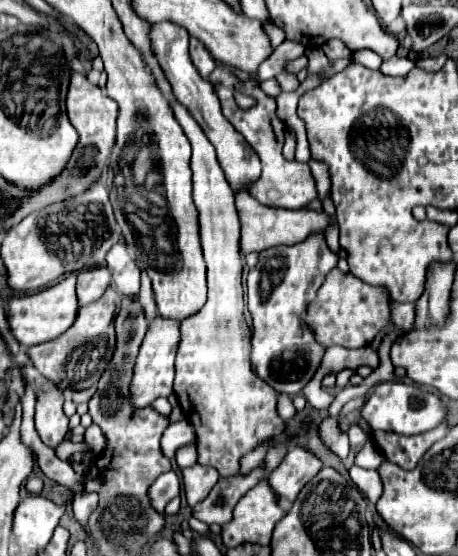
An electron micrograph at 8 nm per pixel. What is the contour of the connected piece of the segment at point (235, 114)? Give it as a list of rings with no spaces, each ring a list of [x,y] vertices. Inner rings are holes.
[[[250,74],[248,80],[238,82],[236,86],[228,84],[214,84],[214,92],[222,104],[222,114],[228,118],[228,122],[244,136],[244,140],[254,148],[262,162],[262,174],[252,186],[248,188],[248,194],[256,198],[260,204],[278,206],[278,208],[304,208],[308,202],[316,198],[316,184],[310,174],[308,164],[300,162],[288,162],[282,158],[282,146],[284,146],[284,124],[276,116],[276,102],[274,98],[266,96],[260,88],[260,80],[256,74]],[[242,90],[246,96],[254,98],[256,104],[252,108],[240,108],[234,100],[234,92]],[[280,134],[280,136],[278,136]]]

